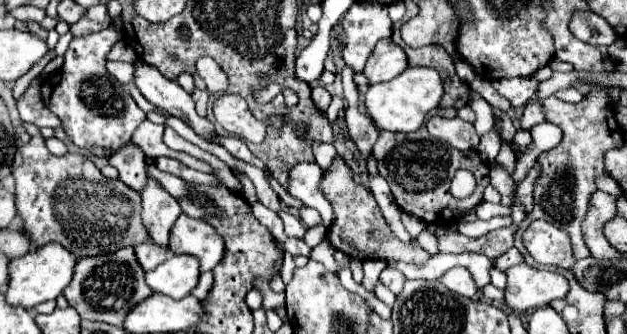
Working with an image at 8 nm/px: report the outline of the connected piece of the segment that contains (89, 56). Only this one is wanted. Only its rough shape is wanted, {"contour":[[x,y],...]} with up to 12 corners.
{"contour":[[114,27],[74,37],[44,105],[80,149],[126,145],[146,113],[106,71]]}

